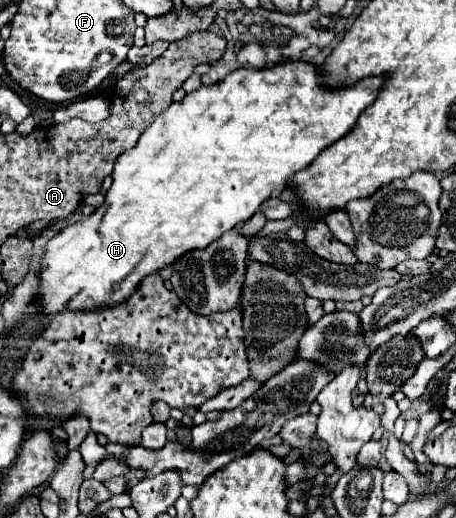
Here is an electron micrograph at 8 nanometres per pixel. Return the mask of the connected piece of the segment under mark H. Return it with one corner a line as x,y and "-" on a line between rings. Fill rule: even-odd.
286,61
286,63
280,63
272,69
260,69
260,71
236,69
224,81
220,81
212,87
202,85
198,91
188,93
180,103
172,103
168,107
168,111
164,111
160,117
156,117
156,121
140,135
140,141
136,143
136,147
132,147
130,151
124,151
116,159
114,173
112,173
112,185
104,195
104,203
90,217
86,217
84,221
66,225
60,233
56,233
46,243
46,251
44,251
44,257
42,257
42,269
40,269
40,289
38,289
36,299
34,299
42,309
40,313
42,315
56,315
56,313
66,311
66,309
70,309
70,311
96,311
96,309
116,307
116,305
128,301
148,275
158,273
160,269
172,265
184,253
190,253
190,251
196,251
196,249
206,249
222,233
226,233
226,231
234,229
236,225
242,225
244,221
248,221
260,209
260,205
272,195
272,191
286,189
286,181
288,181
290,175
306,169
318,157
318,153
322,153
326,147
336,143
340,137
344,137
354,127
358,115
376,99
382,81
384,81
384,77
368,77
368,79
364,79
364,81
360,81
354,87
348,87
348,89
328,89
320,83
320,73
316,71
314,65
304,63
304,61

